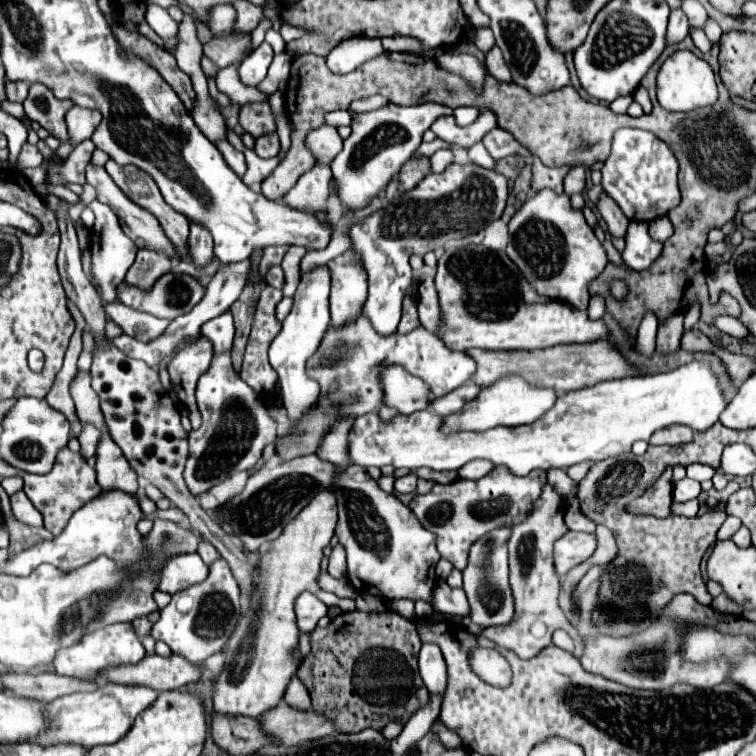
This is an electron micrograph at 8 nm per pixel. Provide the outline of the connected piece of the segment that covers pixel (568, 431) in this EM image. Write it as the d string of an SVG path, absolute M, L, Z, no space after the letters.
M690 362L678 370L664 374L646 374L636 378L608 380L590 388L580 388L560 394L554 408L532 426L492 428L486 432L442 432L442 418L420 410L410 416L398 414L384 424L374 412L356 418L350 430L350 459L353 464L368 467L391 465L394 468L458 470L466 462L480 458L494 466L506 466L516 476L526 476L530 470L570 468L580 462L600 462L610 456L630 452L636 440L650 440L656 430L682 424L694 432L702 432L718 422L728 402L718 378L708 362Z

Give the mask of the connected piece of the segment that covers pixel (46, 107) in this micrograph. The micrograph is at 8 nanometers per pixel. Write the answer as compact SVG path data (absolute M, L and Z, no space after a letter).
M32 84L30 94L24 100L26 116L32 122L38 122L42 128L46 128L50 136L58 138L62 144L70 140L68 128L64 122L64 114L70 106L72 106L70 100L54 98L54 94L42 84Z

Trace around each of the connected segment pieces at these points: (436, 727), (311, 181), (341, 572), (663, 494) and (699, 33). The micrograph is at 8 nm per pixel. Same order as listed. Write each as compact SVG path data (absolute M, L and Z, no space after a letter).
M436 720L436 722L432 724L432 730L440 736L440 740L442 740L442 744L446 744L446 748L456 748L456 746L462 746L462 744L460 744L460 738L458 738L454 732L446 730L446 728L442 726L442 722L440 722L440 720Z
M318 162L312 170L308 170L298 180L298 184L288 192L288 196L282 196L282 200L290 208L316 214L322 224L330 226L328 208L326 208L326 202L330 196L330 182L332 182L330 166Z
M336 544L330 556L330 576L342 578L346 576L346 552L342 544Z
M668 468L644 496L636 498L628 506L628 510L636 514L650 514L656 518L672 516L672 470Z
M694 28L694 30L690 32L690 36L692 36L692 42L694 42L694 46L696 46L696 48L700 48L702 52L708 52L708 50L712 48L712 44L708 42L708 38L706 38L704 30L698 30L698 28Z

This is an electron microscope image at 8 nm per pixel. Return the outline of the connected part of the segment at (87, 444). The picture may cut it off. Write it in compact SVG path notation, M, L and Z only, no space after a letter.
M82 422L82 430L80 430L80 452L82 456L90 458L96 454L96 448L98 448L98 440L100 440L100 428L94 428L94 424L86 424Z

